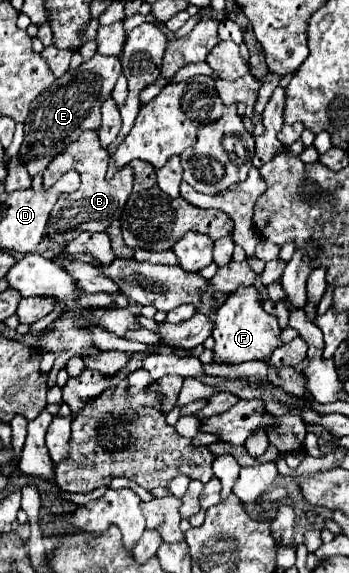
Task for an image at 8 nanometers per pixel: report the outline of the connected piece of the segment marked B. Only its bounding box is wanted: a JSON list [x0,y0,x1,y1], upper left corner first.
[43,131,133,247]

